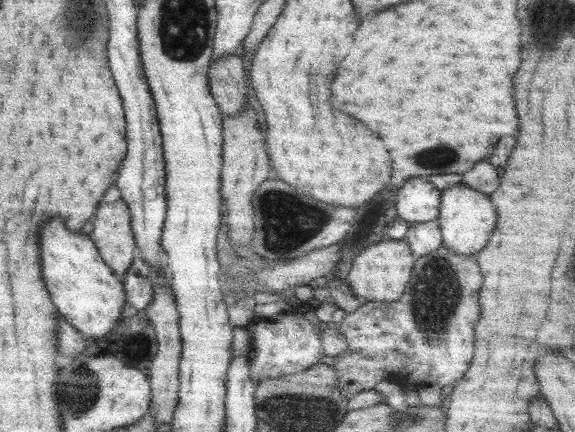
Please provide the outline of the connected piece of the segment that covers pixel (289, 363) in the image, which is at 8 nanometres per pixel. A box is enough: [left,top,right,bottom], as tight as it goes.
[245,302,325,384]

